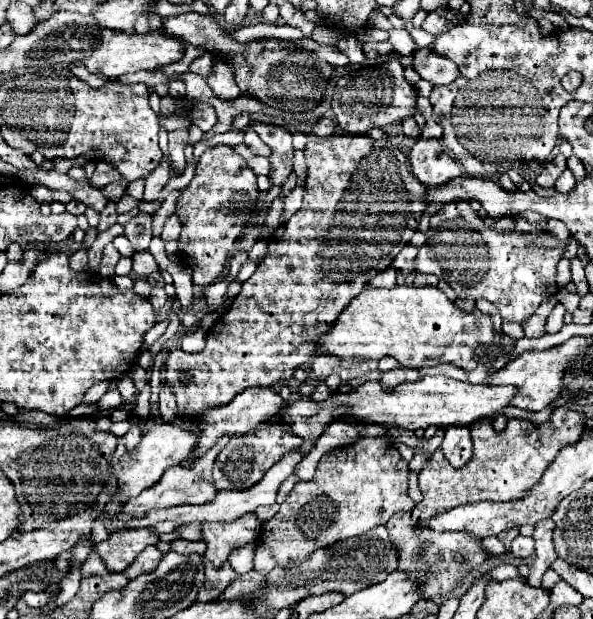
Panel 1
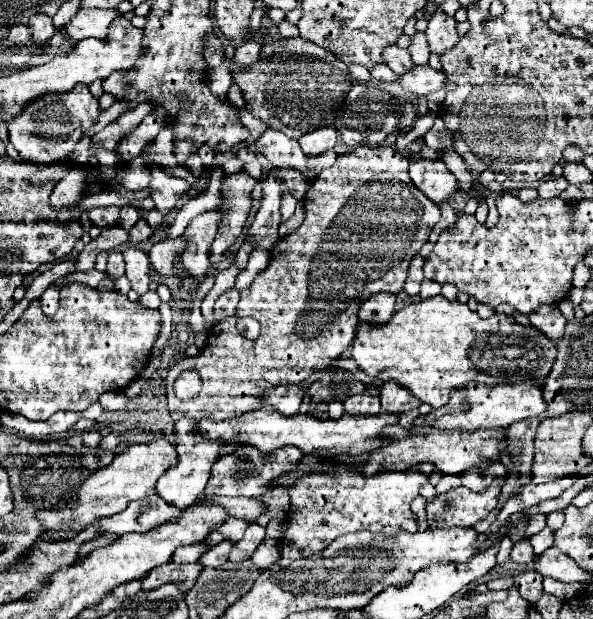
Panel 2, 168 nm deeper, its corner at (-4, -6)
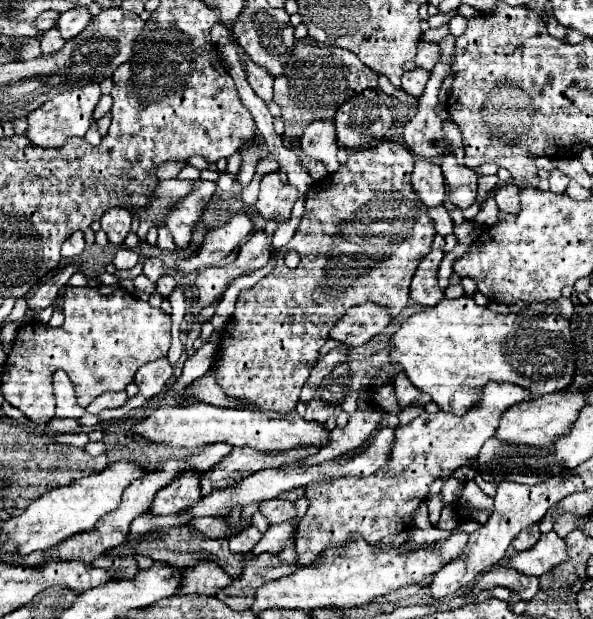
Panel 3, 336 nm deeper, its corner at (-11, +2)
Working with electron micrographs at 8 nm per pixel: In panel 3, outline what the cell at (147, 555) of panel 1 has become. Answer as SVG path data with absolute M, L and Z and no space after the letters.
M202 562L196 568L184 570L182 572L184 584L180 584L180 594L206 594L206 596L216 596L220 588L226 588L232 578L226 574L224 568L220 568L214 562Z

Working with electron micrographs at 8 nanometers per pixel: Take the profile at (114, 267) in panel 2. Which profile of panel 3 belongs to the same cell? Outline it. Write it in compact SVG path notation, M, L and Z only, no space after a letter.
M120 248L116 252L116 256L114 256L114 266L118 270L130 270L130 268L136 266L138 260L140 260L140 254L136 250L132 250L132 248Z

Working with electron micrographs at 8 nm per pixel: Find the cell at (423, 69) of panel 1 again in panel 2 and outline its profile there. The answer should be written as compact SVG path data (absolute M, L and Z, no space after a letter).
M429 64L415 66L401 76L401 84L409 94L419 98L419 96L427 96L429 92L447 88L447 74L443 70L431 68Z

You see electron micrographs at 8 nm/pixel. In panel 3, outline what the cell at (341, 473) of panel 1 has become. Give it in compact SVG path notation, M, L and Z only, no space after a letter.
M492 382L482 390L480 406L468 410L464 416L454 416L452 412L442 410L438 414L424 412L410 424L398 426L388 464L372 476L326 480L324 484L306 486L310 508L296 530L298 564L312 564L328 550L328 546L338 548L348 540L356 540L356 536L368 540L368 544L376 544L388 534L412 528L412 514L425 500L432 482L436 478L448 480L454 470L468 466L468 460L474 460L482 444L494 436L500 416L512 404L528 398L530 392L520 386Z

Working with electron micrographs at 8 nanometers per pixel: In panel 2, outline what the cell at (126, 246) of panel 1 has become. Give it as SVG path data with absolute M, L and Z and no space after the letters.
M129 248L123 252L125 264L127 264L127 278L131 282L131 288L143 296L149 292L149 258L143 250Z

